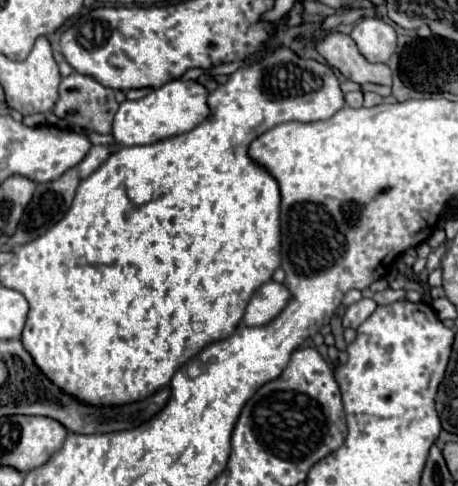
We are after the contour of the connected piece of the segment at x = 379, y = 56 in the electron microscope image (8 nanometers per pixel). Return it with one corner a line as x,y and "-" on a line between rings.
378,18
360,20
350,38
356,42
362,56
370,62
388,62
396,50
396,32
390,24

